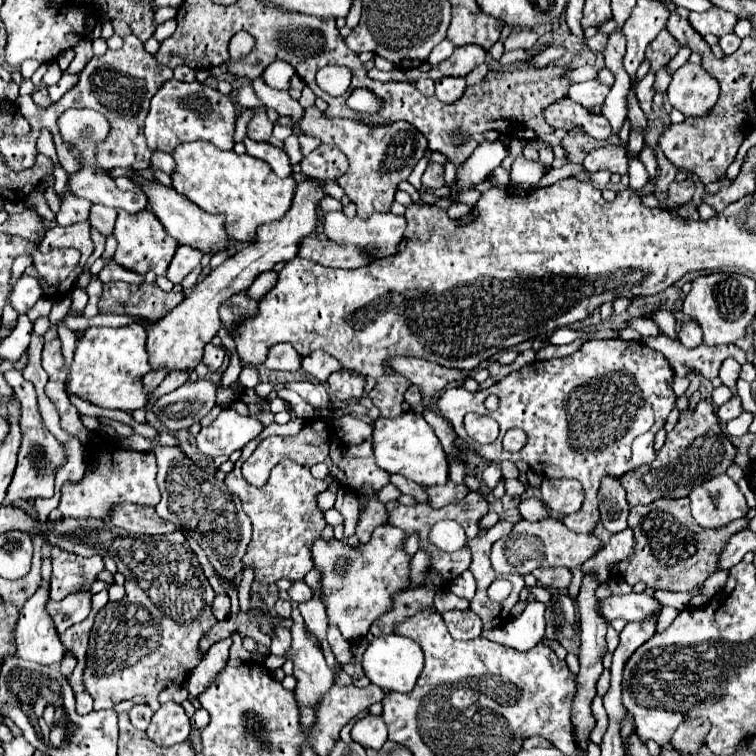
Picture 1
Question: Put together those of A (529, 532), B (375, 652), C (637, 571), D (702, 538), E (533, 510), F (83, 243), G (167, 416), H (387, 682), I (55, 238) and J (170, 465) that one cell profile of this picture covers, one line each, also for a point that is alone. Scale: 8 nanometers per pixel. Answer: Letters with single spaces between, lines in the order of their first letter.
A
B H
C D
E
F I
G
J

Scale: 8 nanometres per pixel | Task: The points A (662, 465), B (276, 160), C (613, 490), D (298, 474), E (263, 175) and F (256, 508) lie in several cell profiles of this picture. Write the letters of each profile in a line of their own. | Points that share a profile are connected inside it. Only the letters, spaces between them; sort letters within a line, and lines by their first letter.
A
B
C
D F
E

